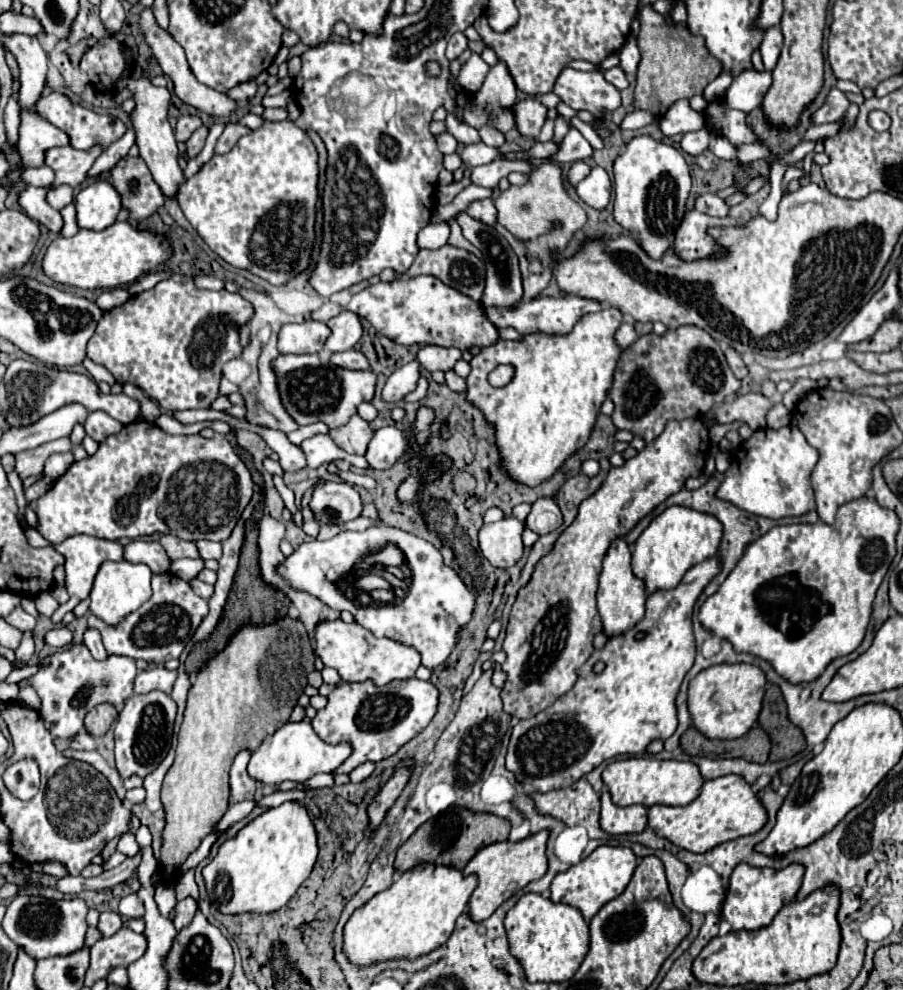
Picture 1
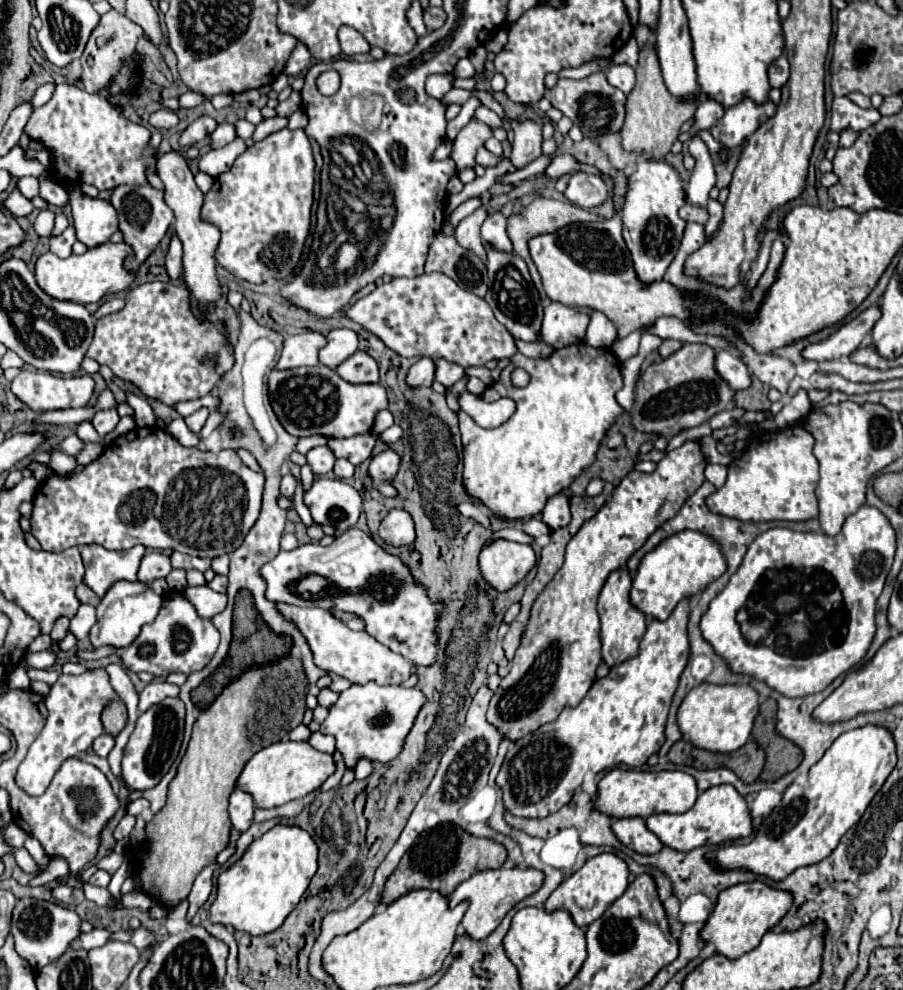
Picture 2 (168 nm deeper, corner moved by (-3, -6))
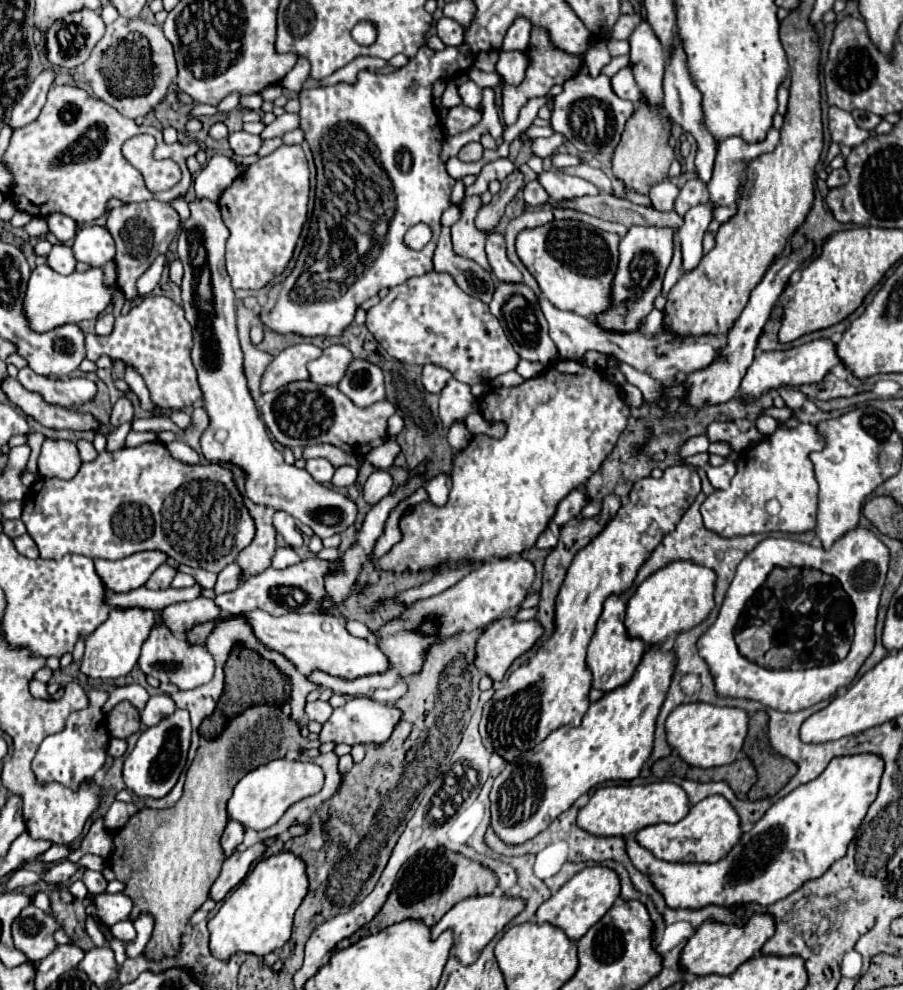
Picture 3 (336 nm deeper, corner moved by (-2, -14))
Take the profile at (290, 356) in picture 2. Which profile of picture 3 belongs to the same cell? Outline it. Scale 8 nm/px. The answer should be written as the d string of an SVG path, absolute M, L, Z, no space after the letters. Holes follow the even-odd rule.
M296 344L282 350L266 368L262 378L262 392L276 390L294 380L308 380L308 362L318 358L322 350L314 344Z

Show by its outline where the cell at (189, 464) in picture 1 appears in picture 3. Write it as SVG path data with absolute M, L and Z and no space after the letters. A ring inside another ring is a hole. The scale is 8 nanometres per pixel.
M162 442L102 452L94 462L82 464L72 480L38 478L24 498L22 522L40 550L40 558L60 560L66 554L82 554L88 558L122 560L142 550L160 550L178 564L210 572L220 572L232 564L256 534L256 526L230 468L216 462L178 462Z

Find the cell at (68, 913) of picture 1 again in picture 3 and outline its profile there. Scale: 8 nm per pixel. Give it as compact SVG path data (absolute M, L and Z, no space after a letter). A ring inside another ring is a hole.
M30 904L20 912L20 916L12 924L14 946L28 956L30 962L38 964L44 956L52 954L58 944L54 940L54 932L60 928L58 920L44 910Z

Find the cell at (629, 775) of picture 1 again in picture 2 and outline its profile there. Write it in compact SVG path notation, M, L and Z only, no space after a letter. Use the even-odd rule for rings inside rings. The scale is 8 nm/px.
M613 768L601 778L593 808L611 818L633 818L633 816L649 818L661 812L669 812L669 814L687 812L695 804L697 796L699 792L697 792L695 780L685 772L679 772L679 770L641 772L631 768Z

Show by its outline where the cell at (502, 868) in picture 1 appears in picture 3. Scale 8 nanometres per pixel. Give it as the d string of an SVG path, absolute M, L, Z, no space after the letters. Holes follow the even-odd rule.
M470 896L462 902L458 902L452 910L448 910L438 924L432 926L432 938L438 938L440 932L446 928L454 930L454 954L462 964L472 964L478 960L480 952L486 948L486 944L516 916L524 910L526 900L524 898L508 898L508 896Z

